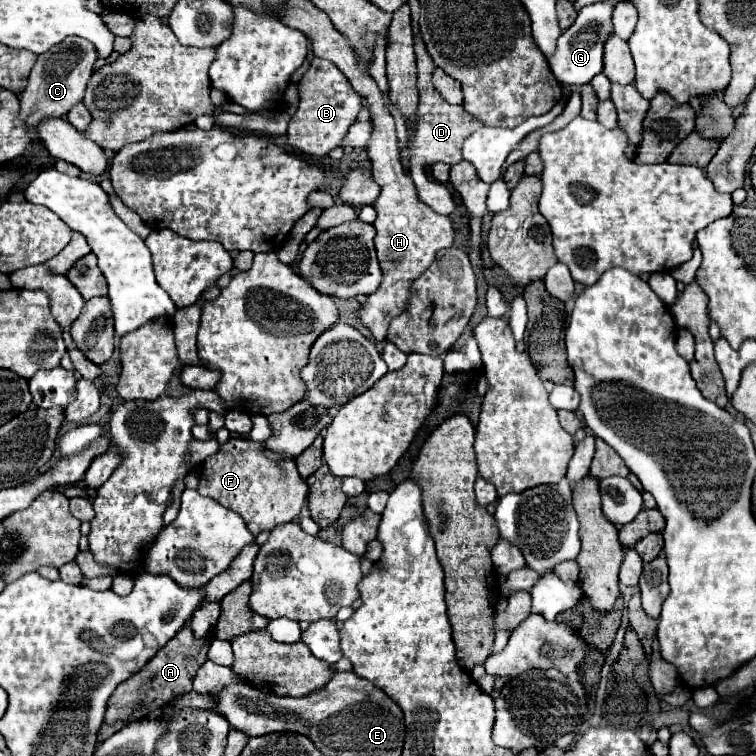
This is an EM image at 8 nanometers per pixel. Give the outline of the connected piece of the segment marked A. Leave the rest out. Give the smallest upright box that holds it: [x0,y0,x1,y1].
[98,625,210,743]

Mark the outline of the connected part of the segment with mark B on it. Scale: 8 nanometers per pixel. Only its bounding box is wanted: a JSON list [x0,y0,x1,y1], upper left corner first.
[288,59,362,157]

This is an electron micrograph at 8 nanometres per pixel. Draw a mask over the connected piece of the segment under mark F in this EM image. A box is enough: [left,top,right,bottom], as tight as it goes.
[198,435,308,537]

